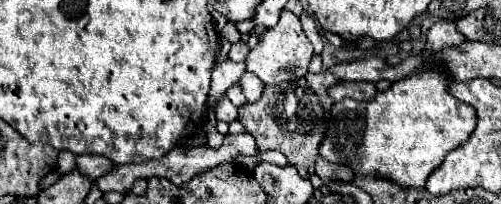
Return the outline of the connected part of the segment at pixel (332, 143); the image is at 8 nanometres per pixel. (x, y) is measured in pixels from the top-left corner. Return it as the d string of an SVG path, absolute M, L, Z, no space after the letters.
M435 22L427 30L427 42L421 52L425 64L421 68L411 76L393 82L389 90L377 92L369 102L343 98L333 104L319 154L329 162L351 166L355 174L381 176L401 186L423 188L433 168L443 162L447 152L465 144L477 124L475 108L449 92L453 80L449 72L435 62L435 56L443 48L463 42L465 36L457 32L453 22Z

